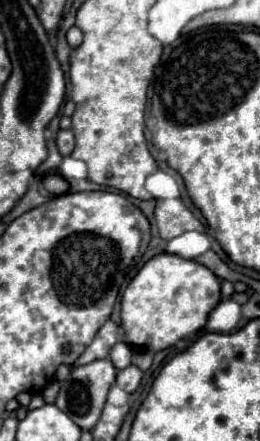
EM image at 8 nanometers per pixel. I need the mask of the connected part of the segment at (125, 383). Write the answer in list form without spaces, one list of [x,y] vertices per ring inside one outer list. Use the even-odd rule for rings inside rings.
[[[127,366],[123,370],[117,370],[117,386],[125,392],[135,392],[141,382],[141,370],[137,366]]]

